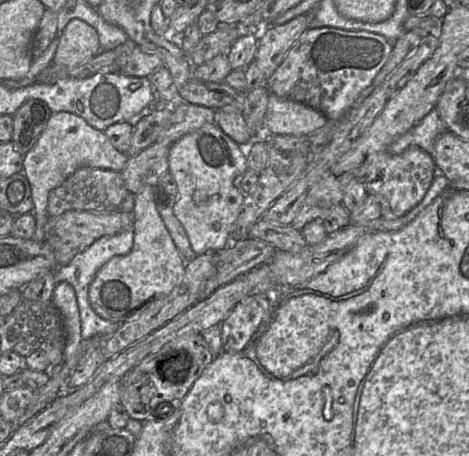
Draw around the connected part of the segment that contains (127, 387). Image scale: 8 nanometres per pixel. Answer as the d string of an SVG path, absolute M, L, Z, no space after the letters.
M187 333L173 339L125 373L120 382L120 404L132 419L140 421L165 419L174 412L181 399L214 358L199 333Z

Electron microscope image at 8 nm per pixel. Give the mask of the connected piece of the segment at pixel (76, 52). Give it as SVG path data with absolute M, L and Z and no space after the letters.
M80 19L71 20L60 37L53 64L76 67L84 64L100 52L97 31Z

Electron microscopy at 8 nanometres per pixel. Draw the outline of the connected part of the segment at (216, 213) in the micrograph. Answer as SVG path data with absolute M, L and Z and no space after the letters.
M215 123L205 124L170 146L169 172L178 187L178 200L173 212L184 227L196 256L215 253L230 245L230 236L244 200L239 190L239 181L247 169L247 150L233 141Z

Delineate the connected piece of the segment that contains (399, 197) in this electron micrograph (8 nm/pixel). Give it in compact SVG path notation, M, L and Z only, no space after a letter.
M410 147L401 154L381 153L372 160L368 172L359 180L368 195L374 195L381 207L381 218L394 220L417 206L430 188L438 171L429 153Z

